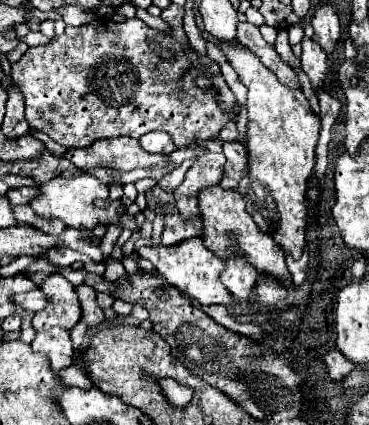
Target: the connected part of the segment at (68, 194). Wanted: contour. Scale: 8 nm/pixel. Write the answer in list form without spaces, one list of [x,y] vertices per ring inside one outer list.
[[[76,172],[74,176],[72,174],[66,174],[66,176],[54,176],[42,184],[36,186],[38,194],[30,200],[30,208],[42,216],[42,218],[60,218],[66,226],[72,226],[72,228],[80,228],[80,226],[88,226],[88,228],[94,228],[96,224],[110,224],[110,222],[120,222],[122,226],[130,228],[130,230],[136,230],[136,222],[134,218],[128,218],[126,216],[126,210],[124,206],[120,204],[120,200],[112,202],[108,208],[96,208],[92,202],[94,200],[106,200],[108,198],[108,186],[102,184],[96,176],[92,176],[90,172]]]

